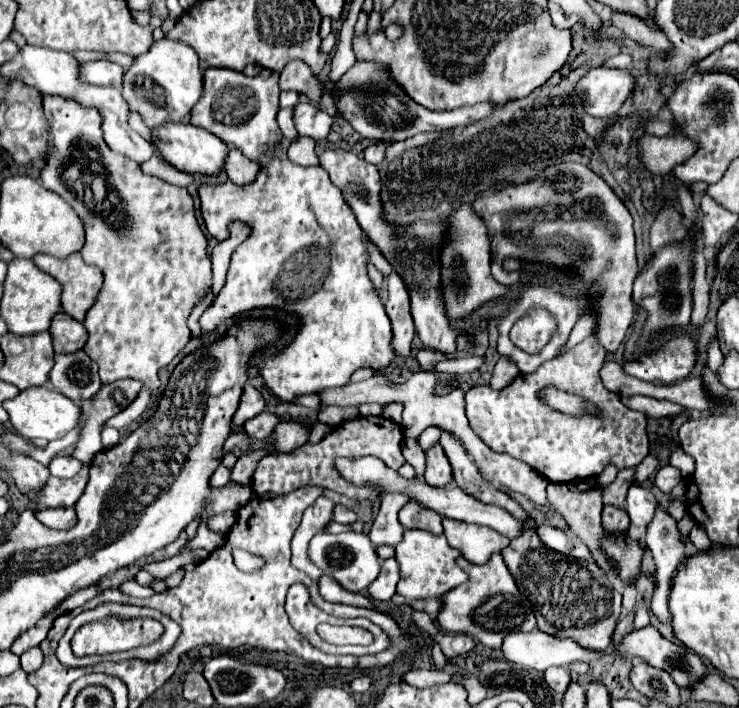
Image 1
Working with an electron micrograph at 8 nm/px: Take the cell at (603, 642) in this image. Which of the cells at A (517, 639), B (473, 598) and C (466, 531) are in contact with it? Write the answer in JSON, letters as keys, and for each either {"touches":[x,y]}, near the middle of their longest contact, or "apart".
{"A":{"touches":[570,639]},"B":{"touches":[519,589]},"C":{"touches":[506,546]}}

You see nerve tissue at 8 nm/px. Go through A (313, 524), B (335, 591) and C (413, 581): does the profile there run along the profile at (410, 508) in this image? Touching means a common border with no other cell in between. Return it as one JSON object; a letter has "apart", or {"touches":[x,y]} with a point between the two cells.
{"A":"apart","B":"apart","C":{"touches":[424,530]}}

